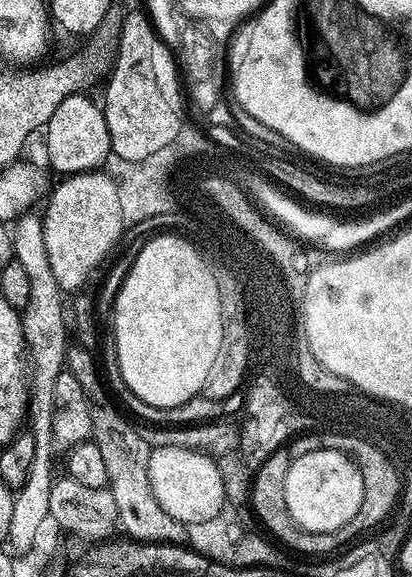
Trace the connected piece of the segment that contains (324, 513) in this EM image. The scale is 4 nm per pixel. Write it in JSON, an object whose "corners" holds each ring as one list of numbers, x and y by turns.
{"corners":[[317,449,301,458,290,459,285,493,290,518,300,528,305,528,308,532,334,532,349,524,355,514,359,514,363,502,363,474,352,456,346,456,338,449]]}

